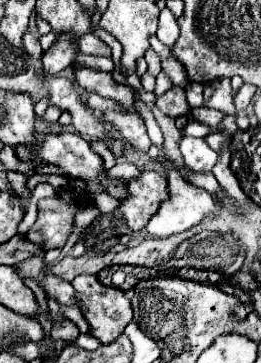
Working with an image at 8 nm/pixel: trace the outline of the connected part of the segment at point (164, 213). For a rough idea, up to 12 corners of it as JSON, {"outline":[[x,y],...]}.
{"outline":[[168,167],[168,199],[146,223],[148,237],[168,237],[216,211],[208,191]]}

